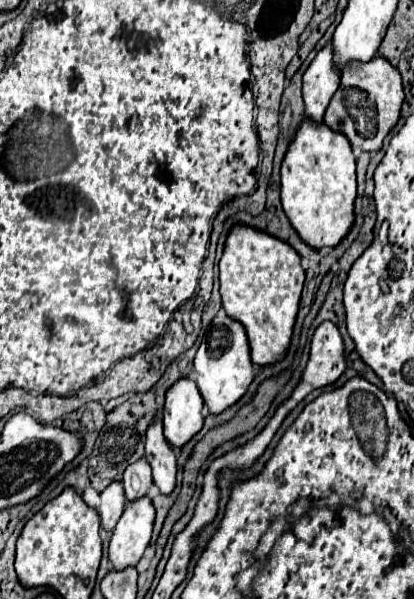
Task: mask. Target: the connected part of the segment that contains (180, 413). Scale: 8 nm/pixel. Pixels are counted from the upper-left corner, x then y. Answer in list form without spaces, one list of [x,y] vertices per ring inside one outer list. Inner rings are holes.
[[[180,377],[168,391],[164,403],[164,435],[174,447],[182,447],[202,429],[204,401],[190,377]]]

